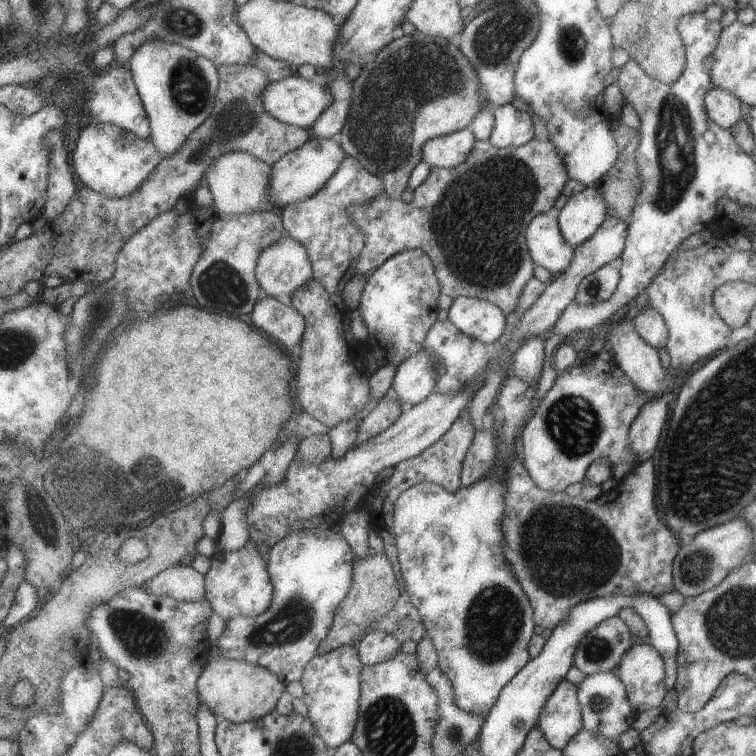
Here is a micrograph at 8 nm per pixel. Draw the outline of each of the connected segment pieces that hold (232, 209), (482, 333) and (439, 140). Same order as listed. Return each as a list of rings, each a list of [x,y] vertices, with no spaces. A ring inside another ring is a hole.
[[[231,151],[216,158],[206,170],[205,182],[213,194],[215,209],[219,213],[249,214],[271,208],[268,191],[272,166],[247,151]]]
[[[460,296],[448,310],[450,319],[469,336],[492,345],[506,331],[507,315],[487,299]]]
[[[469,128],[432,138],[424,144],[422,160],[433,167],[458,167],[465,162],[476,142],[477,137]]]

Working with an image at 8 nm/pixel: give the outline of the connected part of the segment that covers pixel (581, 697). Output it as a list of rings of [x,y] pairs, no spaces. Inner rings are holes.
[[[607,671],[585,676],[576,689],[583,729],[617,742],[619,735],[631,728],[631,723],[636,715],[632,711],[625,687],[617,675]]]

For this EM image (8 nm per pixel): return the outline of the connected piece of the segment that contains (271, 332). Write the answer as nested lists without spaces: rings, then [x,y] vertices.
[[[269,294],[258,298],[250,314],[254,326],[279,342],[290,352],[297,344],[301,346],[307,330],[306,318],[289,301]]]

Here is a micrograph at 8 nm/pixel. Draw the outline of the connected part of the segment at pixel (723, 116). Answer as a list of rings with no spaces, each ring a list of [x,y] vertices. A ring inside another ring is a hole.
[[[710,87],[704,94],[706,115],[721,128],[728,129],[743,117],[743,104],[729,91]]]

